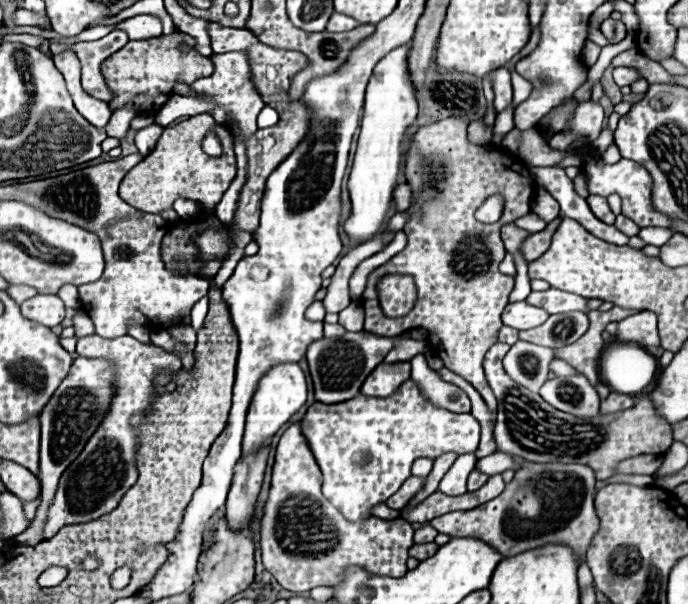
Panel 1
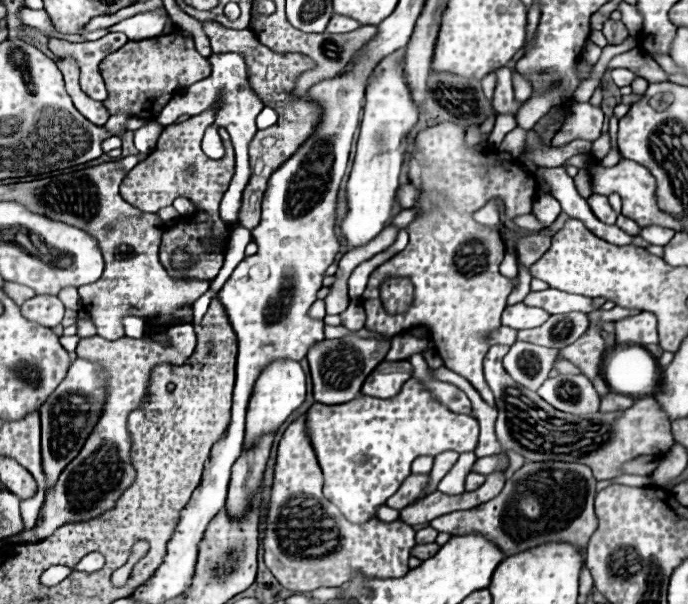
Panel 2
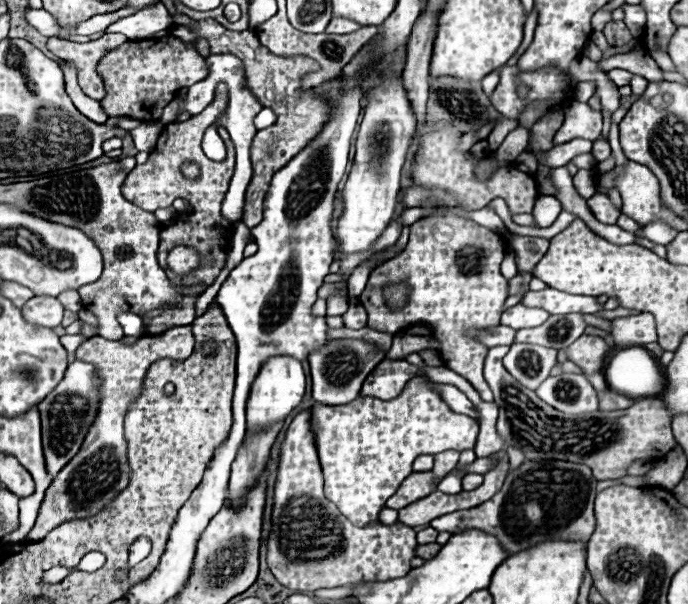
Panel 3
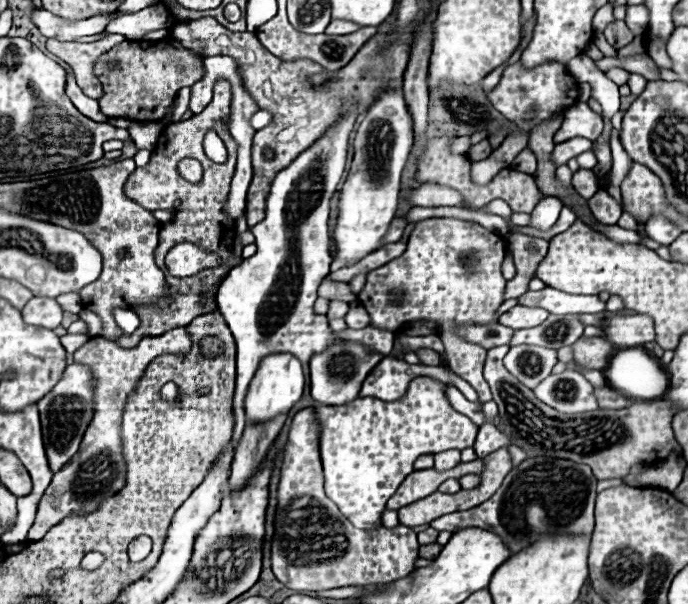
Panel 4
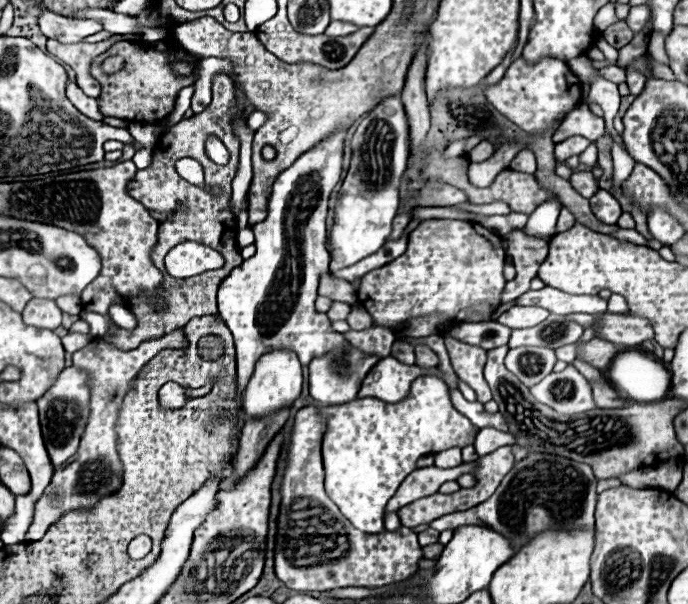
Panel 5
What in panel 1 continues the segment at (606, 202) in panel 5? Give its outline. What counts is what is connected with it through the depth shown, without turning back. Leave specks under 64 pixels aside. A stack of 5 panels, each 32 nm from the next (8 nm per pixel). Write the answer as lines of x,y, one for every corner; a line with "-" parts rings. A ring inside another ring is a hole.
588,196
586,202
588,202
590,210
594,212
594,216
596,216
598,220
602,220
602,222
606,222
606,224
612,224
612,222
614,222
616,216
614,216
612,210
608,208
606,198
602,198
602,196

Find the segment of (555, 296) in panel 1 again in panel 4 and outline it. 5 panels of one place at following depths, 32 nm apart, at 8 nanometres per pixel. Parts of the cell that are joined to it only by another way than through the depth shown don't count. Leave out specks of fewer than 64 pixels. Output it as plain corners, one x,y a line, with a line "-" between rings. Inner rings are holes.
550,286
538,292
528,290
526,294
520,296
518,302
522,306
540,306
550,314
598,314
598,312
604,312
604,306
606,306
598,298
574,296

